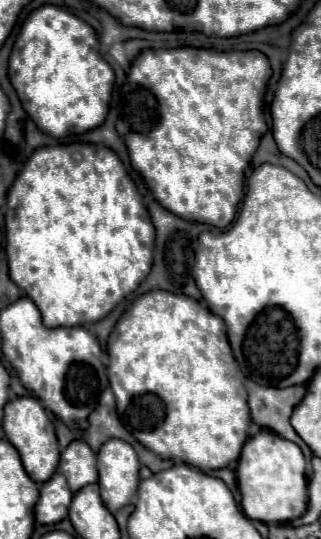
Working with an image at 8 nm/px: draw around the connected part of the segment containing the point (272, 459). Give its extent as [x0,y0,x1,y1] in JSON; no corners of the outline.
[235,429,305,523]

